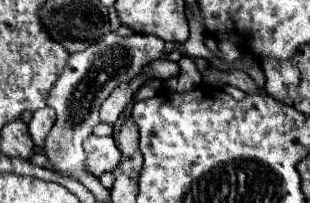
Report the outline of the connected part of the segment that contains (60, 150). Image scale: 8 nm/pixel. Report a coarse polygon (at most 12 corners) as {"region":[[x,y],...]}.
{"region":[[111,32],[69,56],[47,98],[49,168],[89,174],[83,142],[115,86],[165,42]]}

